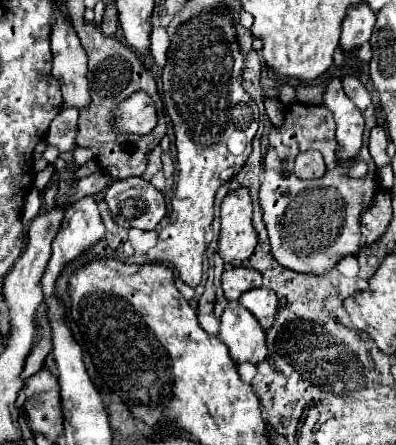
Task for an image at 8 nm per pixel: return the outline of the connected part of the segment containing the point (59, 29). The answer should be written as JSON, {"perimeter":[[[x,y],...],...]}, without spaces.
{"perimeter":[[[58,18],[52,26],[52,76],[62,86],[62,107],[88,106],[88,80],[86,80],[86,52],[80,46],[78,34],[66,18]]]}

